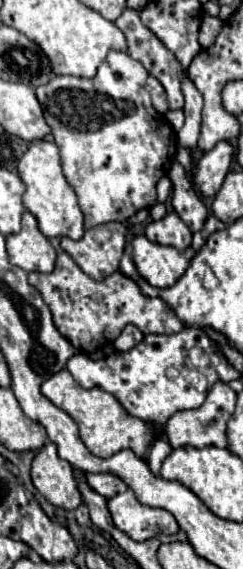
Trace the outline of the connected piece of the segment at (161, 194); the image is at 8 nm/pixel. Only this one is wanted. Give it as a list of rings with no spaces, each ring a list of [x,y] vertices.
[[[165,175],[162,177],[156,186],[156,200],[155,205],[159,203],[164,203],[171,194],[172,182],[170,178]]]

